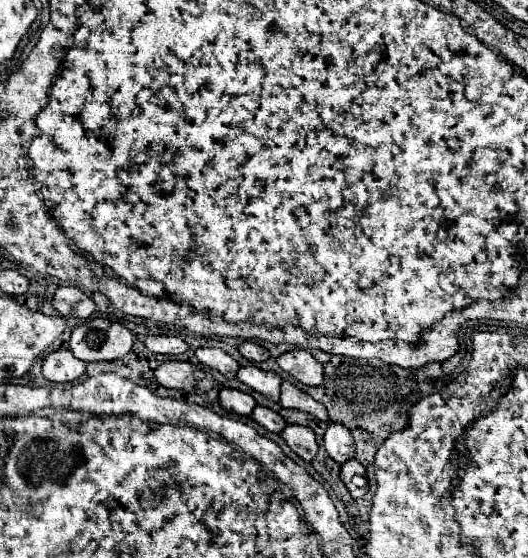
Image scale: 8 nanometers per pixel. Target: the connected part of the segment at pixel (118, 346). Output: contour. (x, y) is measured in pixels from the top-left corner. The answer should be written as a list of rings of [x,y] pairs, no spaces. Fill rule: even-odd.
[[[105,318],[81,322],[69,340],[69,350],[83,362],[117,360],[123,358],[133,346],[133,334],[127,326]]]

